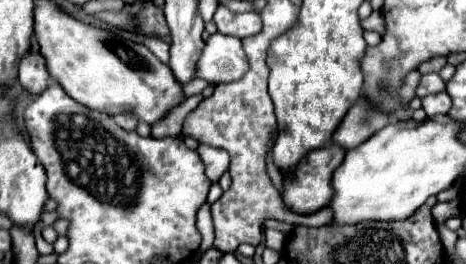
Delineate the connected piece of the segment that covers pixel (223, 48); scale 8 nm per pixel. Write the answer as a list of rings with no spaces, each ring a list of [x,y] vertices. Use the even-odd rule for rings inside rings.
[[[217,32],[205,42],[195,76],[207,80],[209,84],[221,84],[241,78],[245,70],[247,56],[241,48],[241,40]]]

